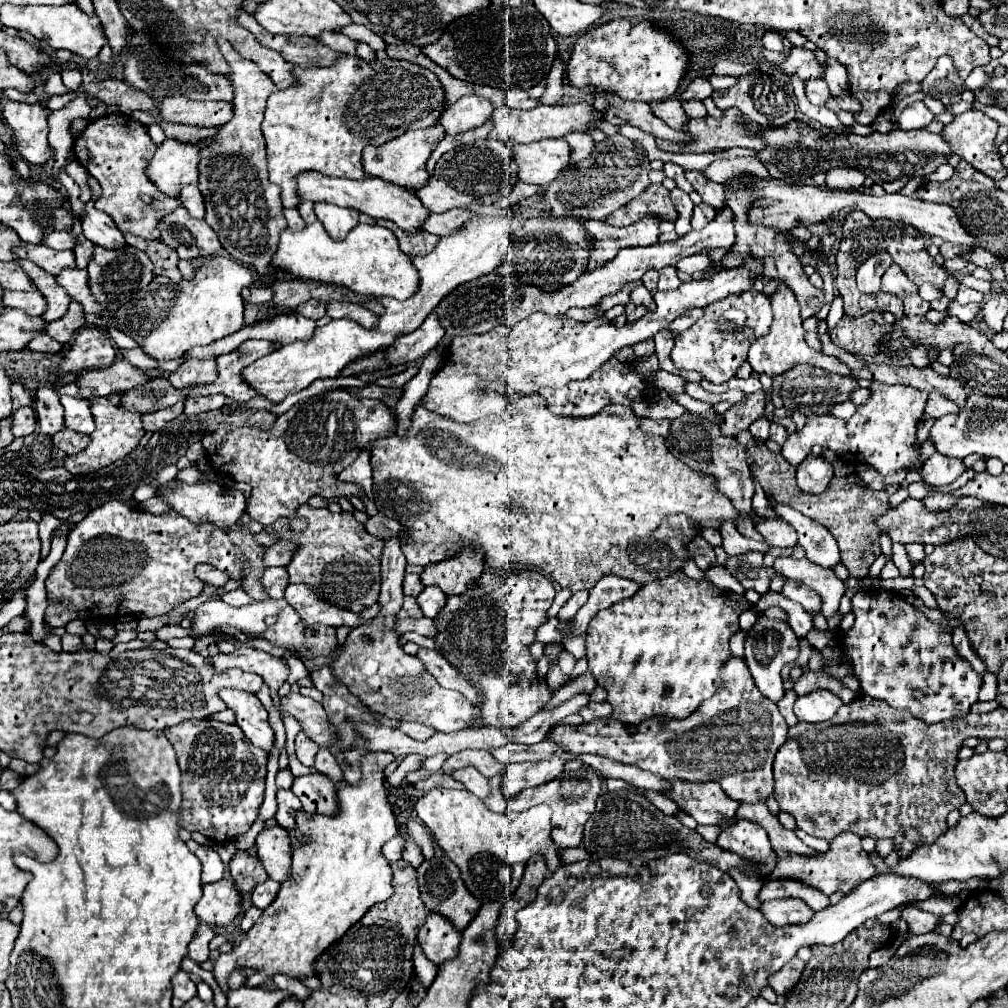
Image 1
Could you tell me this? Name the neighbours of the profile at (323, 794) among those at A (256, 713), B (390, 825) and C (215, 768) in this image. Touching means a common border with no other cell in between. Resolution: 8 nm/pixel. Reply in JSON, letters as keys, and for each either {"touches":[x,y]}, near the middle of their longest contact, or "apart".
{"A":"apart","B":{"touches":[326,814]},"C":"apart"}

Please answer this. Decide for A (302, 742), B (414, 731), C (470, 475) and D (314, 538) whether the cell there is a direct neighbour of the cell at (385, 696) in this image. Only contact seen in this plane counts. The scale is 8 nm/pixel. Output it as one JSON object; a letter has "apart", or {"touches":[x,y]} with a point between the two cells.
{"A":"apart","B":{"touches":[412,722]},"C":{"touches":[404,554]},"D":{"touches":[380,571]}}

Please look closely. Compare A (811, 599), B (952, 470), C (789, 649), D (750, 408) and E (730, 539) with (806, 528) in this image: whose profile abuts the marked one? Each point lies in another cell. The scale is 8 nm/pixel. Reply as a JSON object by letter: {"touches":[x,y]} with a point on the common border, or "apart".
{"A":"apart","B":"apart","C":"apart","D":"apart","E":"apart"}

